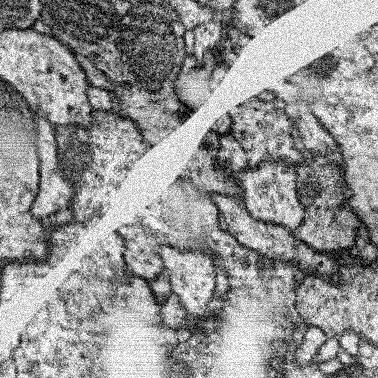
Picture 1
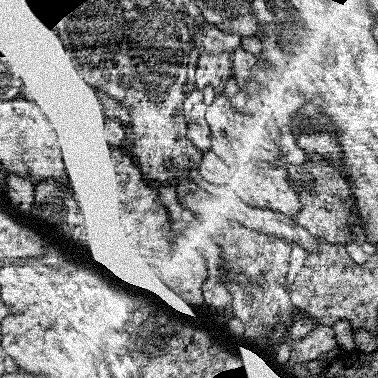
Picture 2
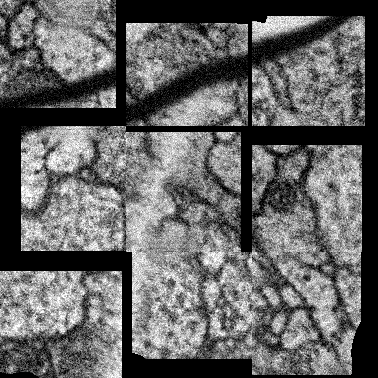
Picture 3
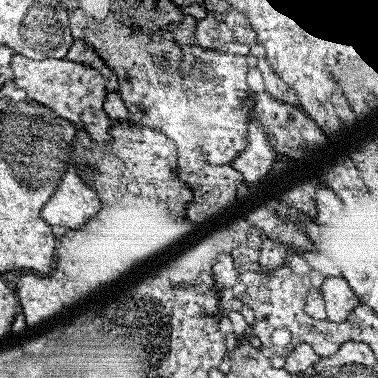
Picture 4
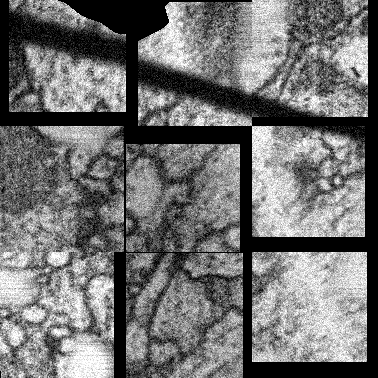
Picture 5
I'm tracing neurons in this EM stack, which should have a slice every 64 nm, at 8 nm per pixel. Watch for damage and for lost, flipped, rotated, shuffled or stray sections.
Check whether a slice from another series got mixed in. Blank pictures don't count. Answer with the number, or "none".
none

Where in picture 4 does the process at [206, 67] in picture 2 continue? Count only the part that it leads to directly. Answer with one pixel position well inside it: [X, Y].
[212, 29]

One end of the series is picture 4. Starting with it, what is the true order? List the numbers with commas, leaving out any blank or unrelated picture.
4, 3, 5, 1, 2

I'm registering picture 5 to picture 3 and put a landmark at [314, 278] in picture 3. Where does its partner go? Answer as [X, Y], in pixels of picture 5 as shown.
[135, 363]

